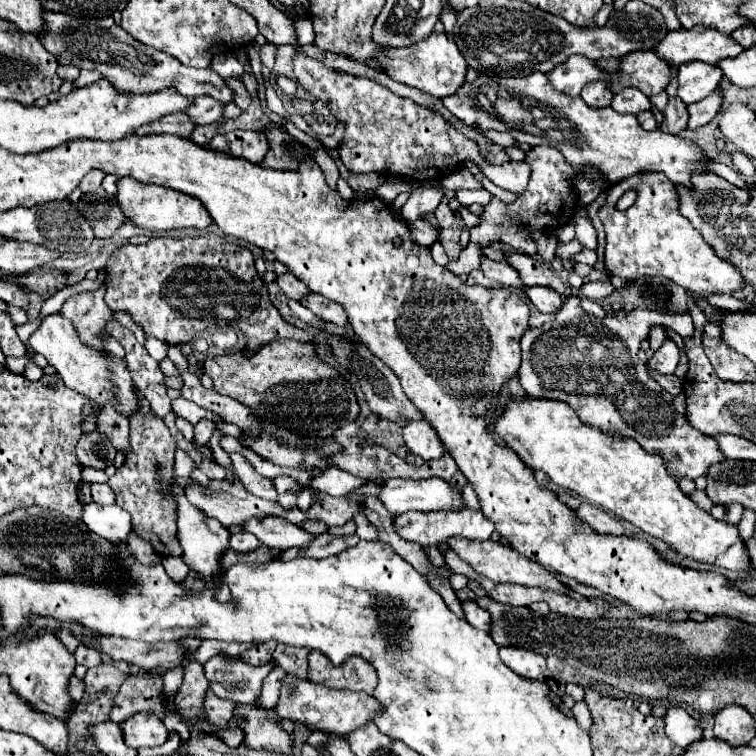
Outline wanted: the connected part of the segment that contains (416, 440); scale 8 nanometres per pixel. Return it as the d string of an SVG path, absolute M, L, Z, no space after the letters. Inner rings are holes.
M411 421L403 429L403 441L405 445L425 461L429 459L441 459L445 455L445 447L433 427L427 421Z

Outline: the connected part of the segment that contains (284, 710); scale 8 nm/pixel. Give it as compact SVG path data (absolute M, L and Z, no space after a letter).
M287 675L283 679L281 699L277 703L277 713L281 713L283 719L295 719L313 729L343 735L343 737L353 733L353 729L359 729L369 721L373 721L373 717L381 713L381 709L383 709L381 703L373 695L329 689L323 685L315 685L311 681L301 681L299 677L293 677L293 675Z

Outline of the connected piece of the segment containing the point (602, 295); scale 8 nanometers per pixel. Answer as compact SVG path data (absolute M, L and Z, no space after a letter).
M607 275L607 277L601 279L601 281L589 281L589 283L583 283L579 291L581 291L583 297L601 303L601 301L605 301L605 299L615 291L615 287L611 285L611 277Z

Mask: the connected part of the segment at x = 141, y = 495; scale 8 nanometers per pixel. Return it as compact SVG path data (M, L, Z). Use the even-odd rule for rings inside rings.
M135 389L135 395L137 395L139 409L129 417L129 423L131 423L131 451L127 453L127 459L125 459L123 467L119 469L119 473L115 473L115 477L109 479L109 485L115 491L117 505L131 513L133 531L141 539L151 543L151 547L161 557L169 557L169 555L177 557L177 555L181 555L181 547L179 547L179 541L177 541L177 535L175 535L177 513L175 513L173 501L165 499L163 493L161 493L161 489L165 489L167 483L173 477L173 453L177 449L177 443L175 443L173 435L169 433L167 425L163 423L163 419L153 413L145 395L139 389ZM157 465L163 471L163 481L159 481L159 477L155 475Z

